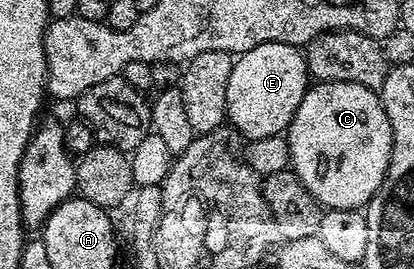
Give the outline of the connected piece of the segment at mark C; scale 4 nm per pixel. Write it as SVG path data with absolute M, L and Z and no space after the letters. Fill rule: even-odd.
M349 82L309 85L286 131L290 168L321 207L367 207L388 174L392 125L377 91Z

